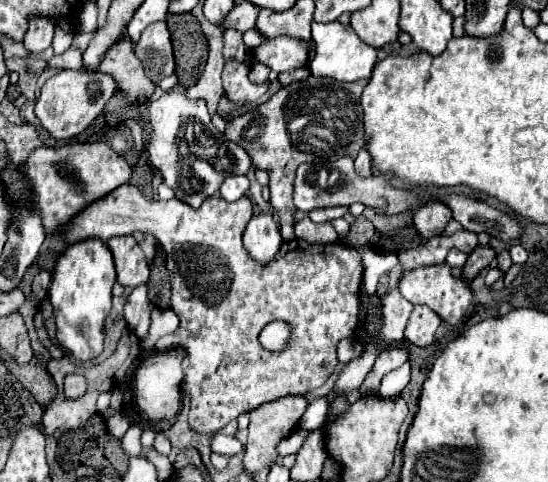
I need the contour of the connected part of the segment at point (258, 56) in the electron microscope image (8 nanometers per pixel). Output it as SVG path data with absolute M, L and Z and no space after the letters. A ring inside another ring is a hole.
M289 36L265 38L263 44L253 48L253 58L273 72L287 72L309 64L309 60L313 58L313 42L305 44Z

